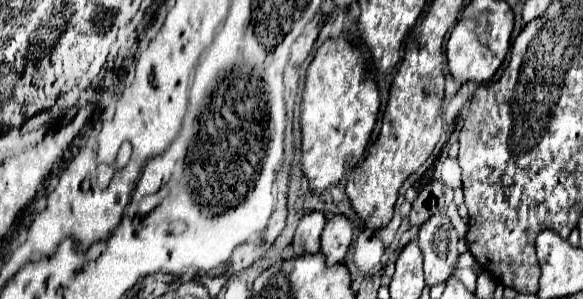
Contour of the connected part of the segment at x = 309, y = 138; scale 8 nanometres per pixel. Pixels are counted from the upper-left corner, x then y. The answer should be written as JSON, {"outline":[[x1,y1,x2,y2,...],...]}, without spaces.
{"outline":[[341,32,335,38,325,40,313,62,309,64,307,70,307,82,305,82,305,92,303,92,303,104,301,104,301,146,303,146,303,158,301,166,305,176,309,178,309,186,317,192,323,192,325,188,337,184,347,170,351,170,365,154,365,148,371,140,377,114,379,114,379,88,375,80,367,74,365,80,365,56,363,52,349,40,345,32]]}

